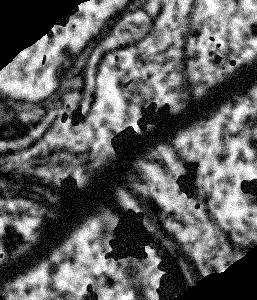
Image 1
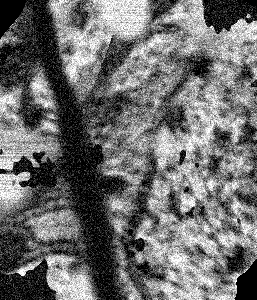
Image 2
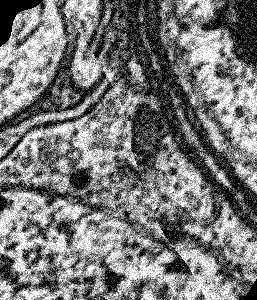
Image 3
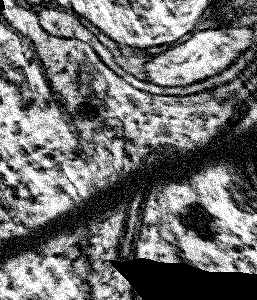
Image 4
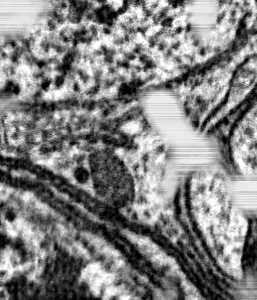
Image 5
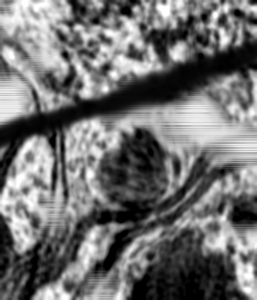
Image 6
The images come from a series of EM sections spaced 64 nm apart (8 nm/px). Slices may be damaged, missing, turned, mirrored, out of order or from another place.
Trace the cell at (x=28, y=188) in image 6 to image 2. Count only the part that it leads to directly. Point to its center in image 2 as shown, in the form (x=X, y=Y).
(x=53, y=226)

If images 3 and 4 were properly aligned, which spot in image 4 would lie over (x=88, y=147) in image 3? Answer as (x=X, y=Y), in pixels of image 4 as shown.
(x=117, y=100)

